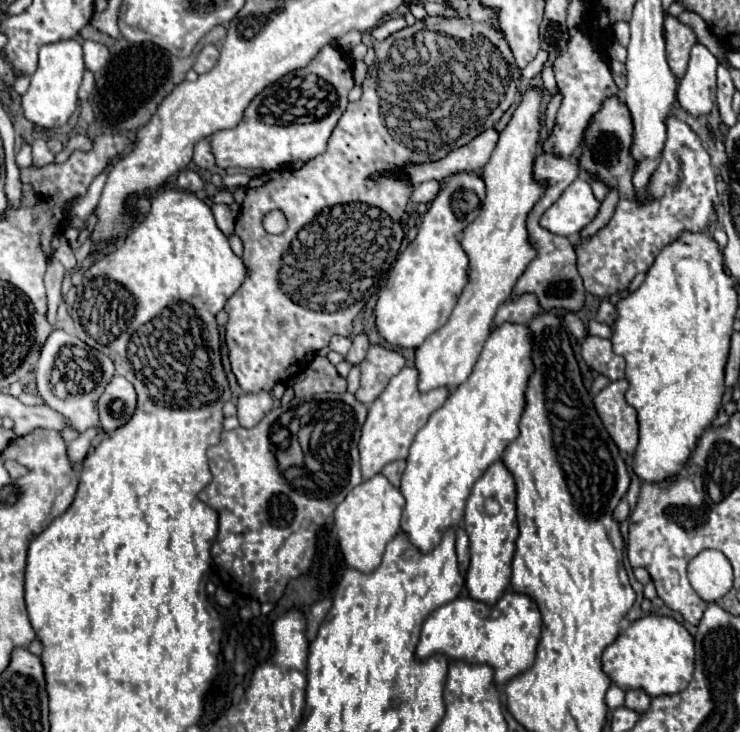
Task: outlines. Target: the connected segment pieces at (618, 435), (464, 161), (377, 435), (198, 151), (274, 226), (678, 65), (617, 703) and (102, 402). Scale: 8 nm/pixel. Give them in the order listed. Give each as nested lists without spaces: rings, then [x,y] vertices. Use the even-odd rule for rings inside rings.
[[[626,380],[610,382],[594,398],[594,406],[620,452],[634,454],[638,446],[638,414],[624,400],[626,388],[628,388]]]
[[[494,128],[484,130],[466,146],[452,150],[446,158],[430,164],[412,164],[404,170],[412,184],[422,184],[426,180],[444,180],[456,172],[480,172],[496,148],[498,132]]]
[[[404,366],[400,374],[396,374],[388,382],[386,390],[368,408],[368,418],[362,426],[362,438],[358,444],[362,478],[368,480],[374,474],[378,474],[384,468],[384,464],[406,458],[416,432],[428,422],[428,416],[444,404],[448,394],[450,390],[446,386],[430,392],[418,392],[418,370]]]
[[[202,138],[196,148],[194,148],[194,164],[198,168],[206,168],[206,170],[214,170],[216,166],[216,158],[212,154],[212,146],[208,138]]]
[[[270,210],[266,216],[264,216],[264,230],[268,234],[282,234],[286,228],[288,228],[288,222],[286,222],[286,216],[280,212],[280,210]]]
[[[664,16],[666,32],[666,60],[676,78],[682,78],[690,58],[690,48],[696,44],[696,34],[688,24],[682,24],[676,16]]]
[[[612,684],[610,690],[606,692],[606,704],[608,704],[608,708],[612,708],[612,710],[624,706],[624,690],[622,690],[620,686]]]
[[[114,376],[98,400],[100,426],[106,434],[126,424],[136,408],[136,392],[124,376]]]

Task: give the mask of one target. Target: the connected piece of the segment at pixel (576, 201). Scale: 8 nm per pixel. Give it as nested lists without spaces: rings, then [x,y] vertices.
[[[576,178],[564,194],[542,214],[540,226],[558,236],[576,236],[598,214],[600,202],[586,178]]]

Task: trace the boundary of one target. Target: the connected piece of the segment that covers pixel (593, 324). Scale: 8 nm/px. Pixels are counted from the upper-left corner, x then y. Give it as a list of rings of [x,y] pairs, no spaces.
[[[591,320],[588,324],[588,333],[601,338],[610,338],[612,331],[608,325]]]

